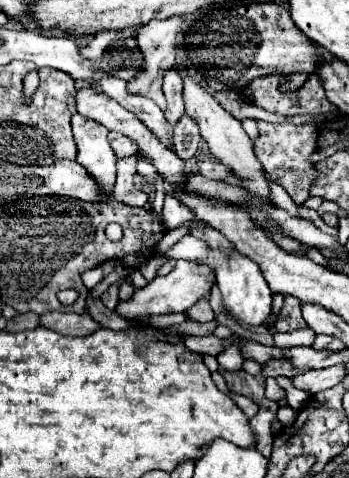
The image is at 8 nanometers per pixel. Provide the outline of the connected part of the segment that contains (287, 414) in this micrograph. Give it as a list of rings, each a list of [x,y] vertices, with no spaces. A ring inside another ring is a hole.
[[[290,406],[280,407],[277,412],[277,419],[284,425],[292,425],[296,420],[297,411]]]

